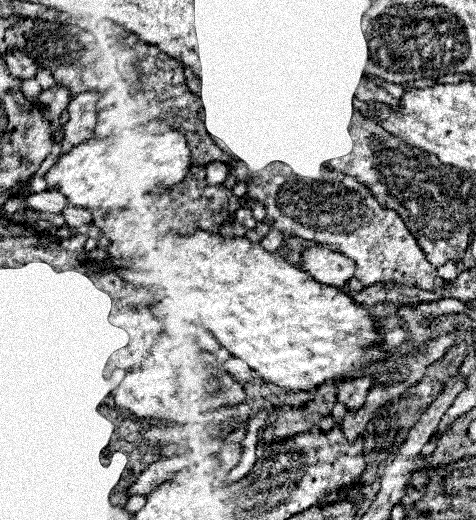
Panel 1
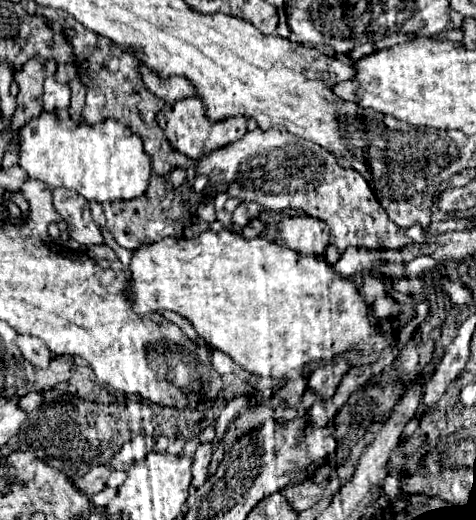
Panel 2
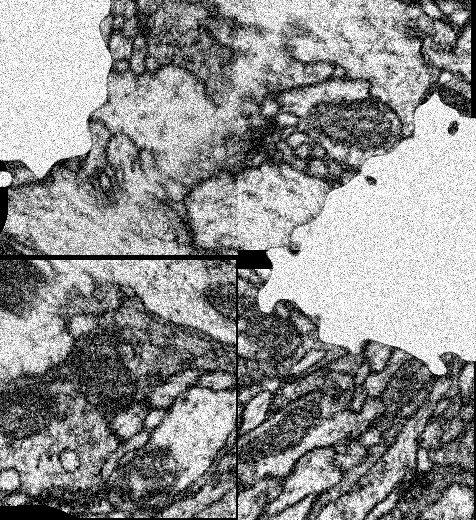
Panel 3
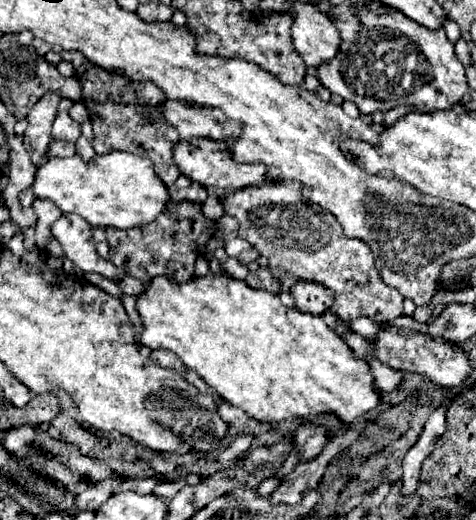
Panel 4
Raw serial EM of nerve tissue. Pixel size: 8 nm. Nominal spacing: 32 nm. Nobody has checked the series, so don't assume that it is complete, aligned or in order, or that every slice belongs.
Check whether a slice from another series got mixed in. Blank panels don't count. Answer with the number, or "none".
none

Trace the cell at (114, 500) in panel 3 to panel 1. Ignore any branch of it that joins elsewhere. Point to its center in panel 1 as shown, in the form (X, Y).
(176, 516)

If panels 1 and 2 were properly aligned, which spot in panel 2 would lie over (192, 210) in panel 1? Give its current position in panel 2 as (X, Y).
(154, 219)

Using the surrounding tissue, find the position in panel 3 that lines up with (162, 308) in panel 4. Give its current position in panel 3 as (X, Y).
(217, 211)

